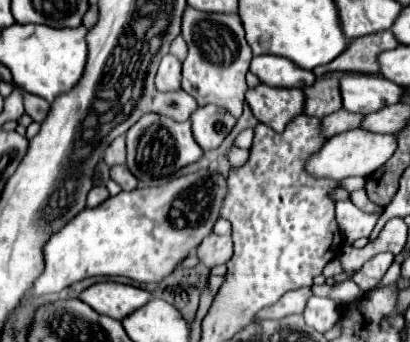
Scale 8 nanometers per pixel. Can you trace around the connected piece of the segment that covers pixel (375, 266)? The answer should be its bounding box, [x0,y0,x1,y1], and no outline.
[352,252,394,290]

